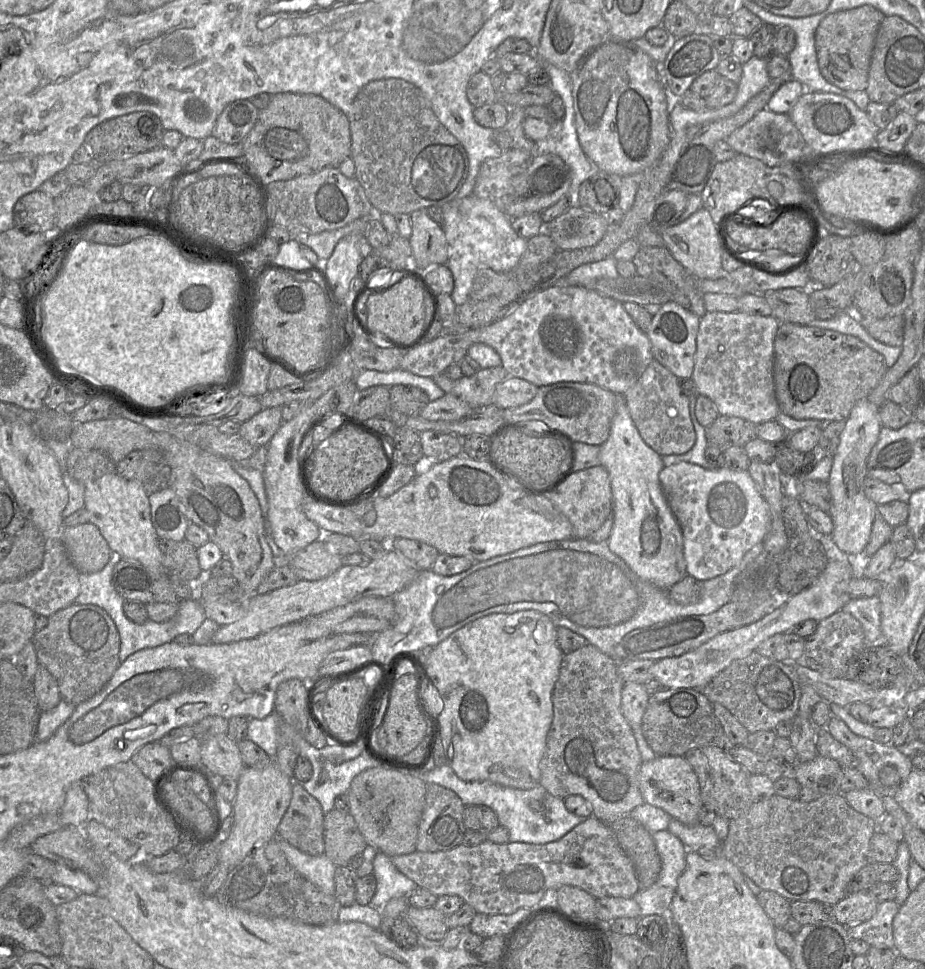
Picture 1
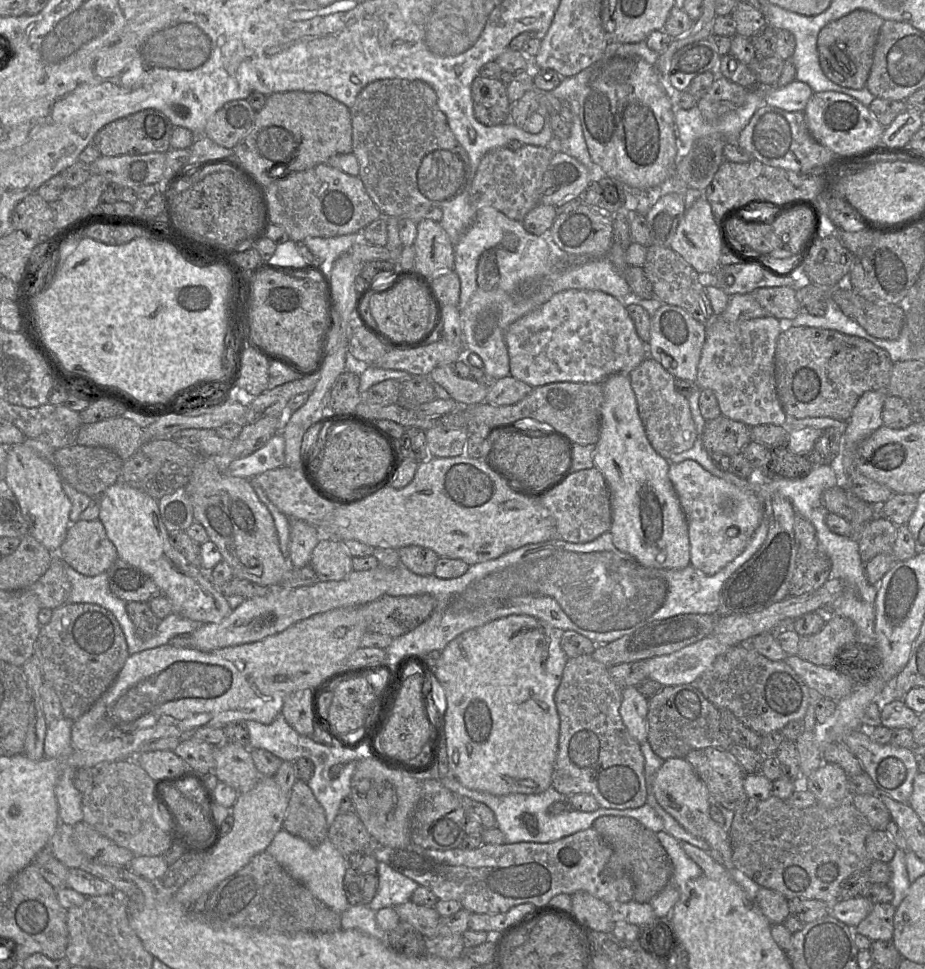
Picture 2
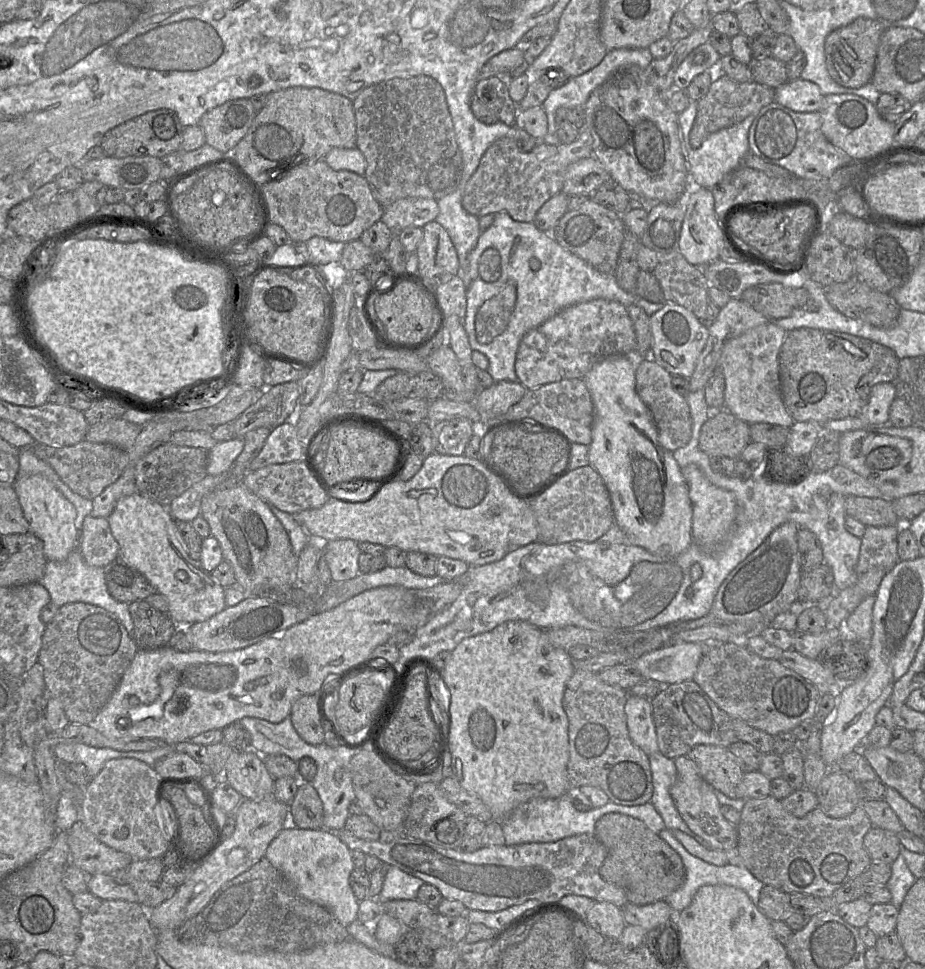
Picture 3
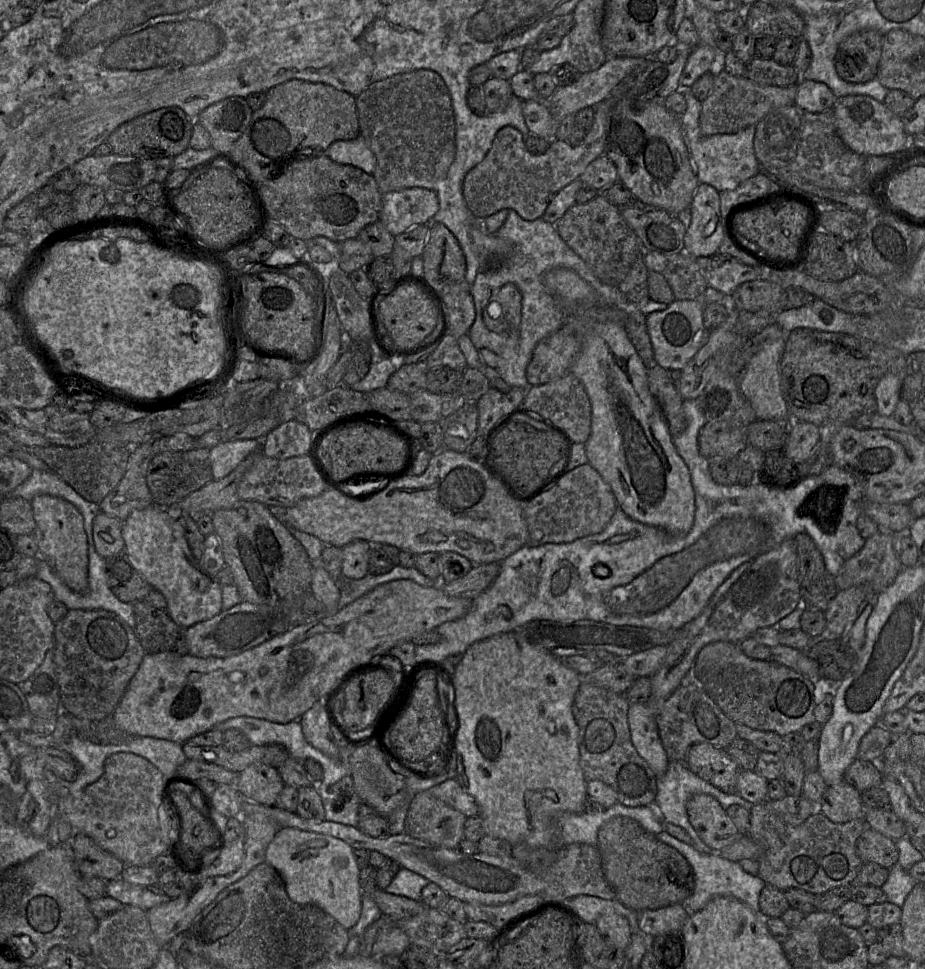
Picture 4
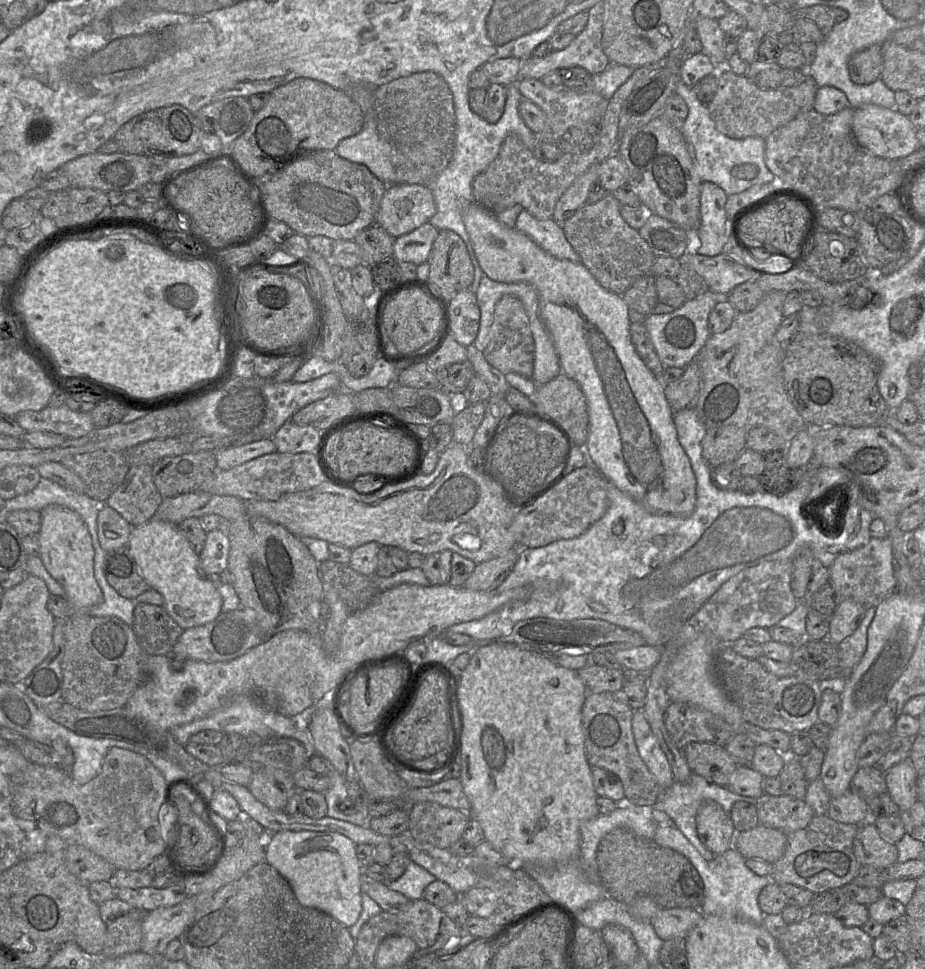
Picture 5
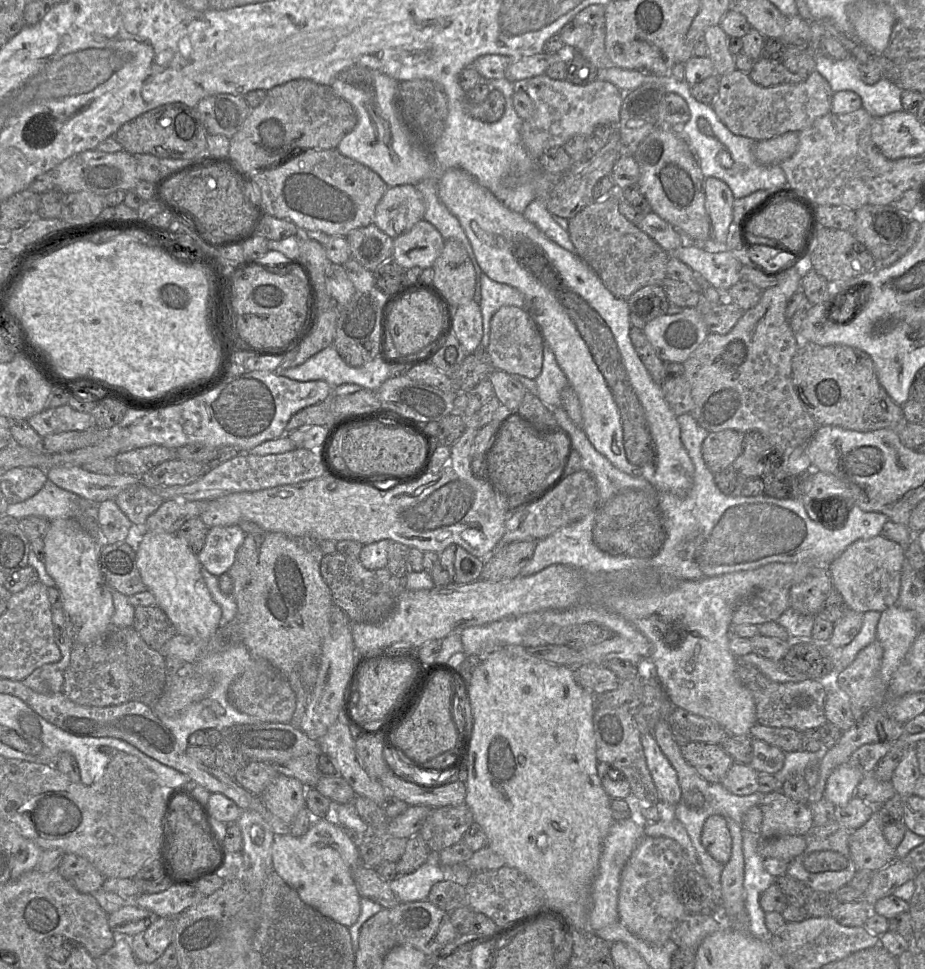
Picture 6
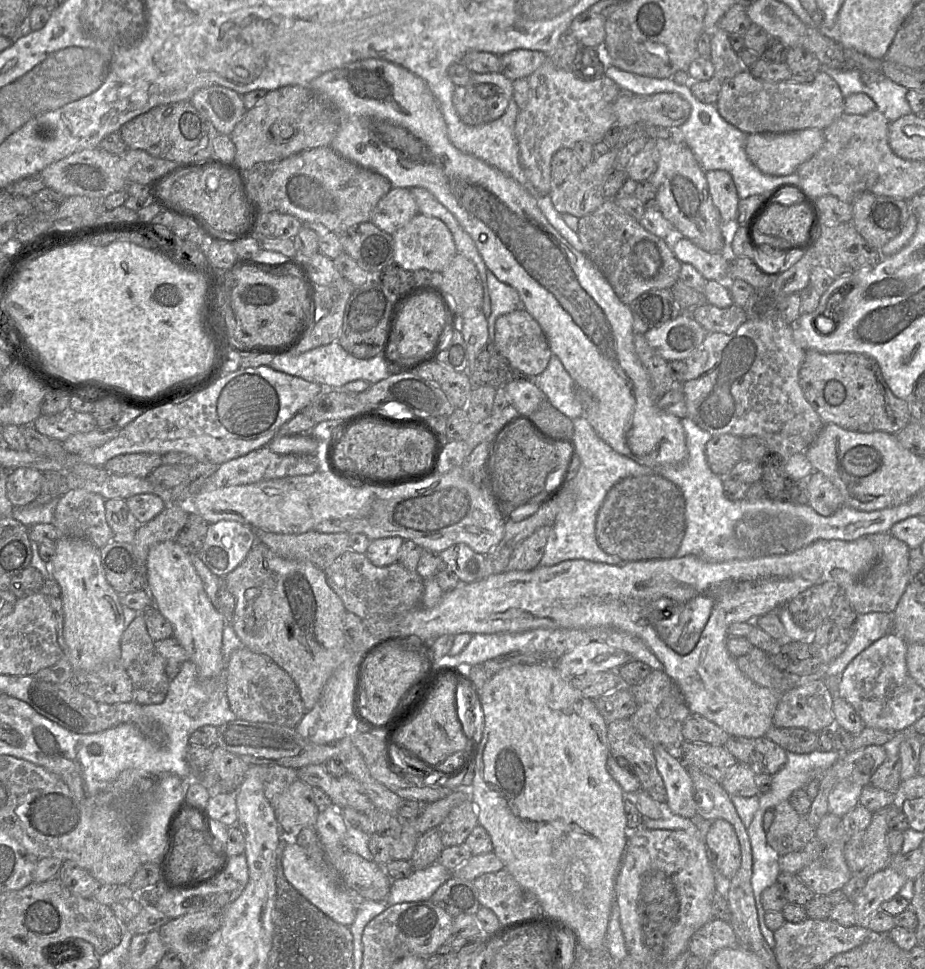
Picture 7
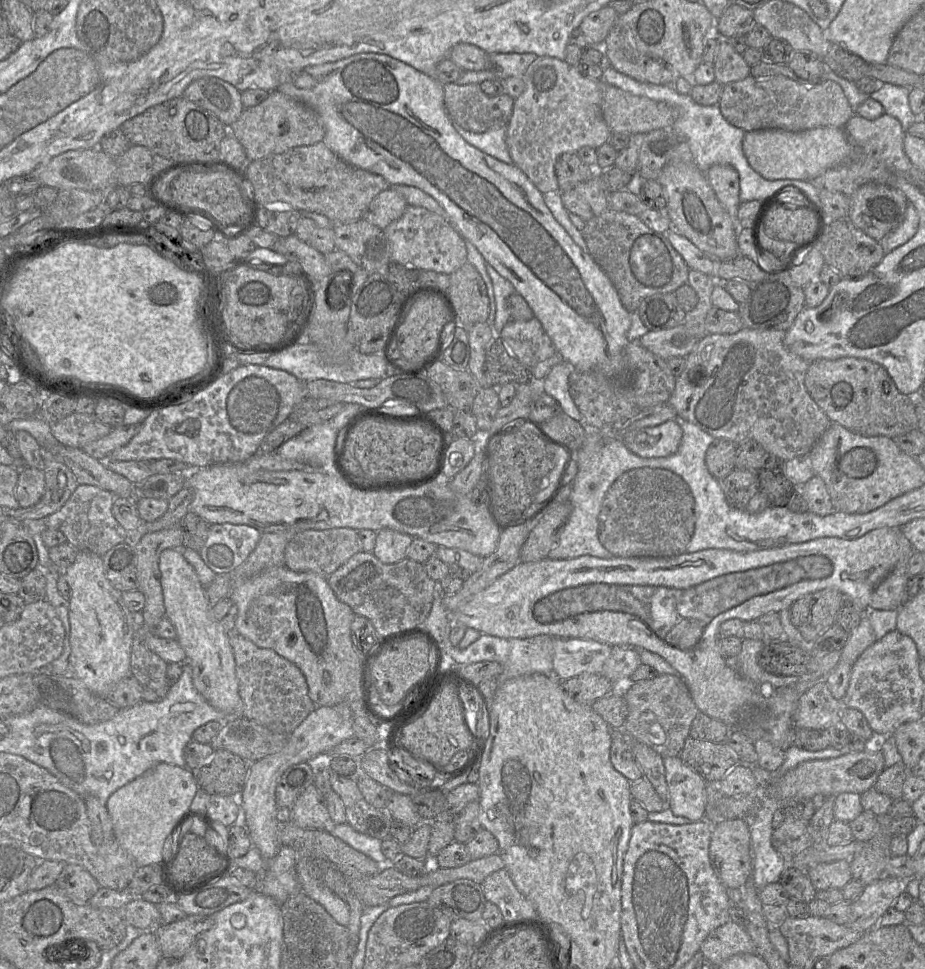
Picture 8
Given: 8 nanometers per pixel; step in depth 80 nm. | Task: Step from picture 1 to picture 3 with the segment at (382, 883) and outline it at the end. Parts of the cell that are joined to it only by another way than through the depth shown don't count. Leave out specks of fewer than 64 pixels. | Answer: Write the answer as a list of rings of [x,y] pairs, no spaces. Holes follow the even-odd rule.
[[[391,865],[385,875],[381,892],[375,897],[375,900],[379,904],[390,900],[414,900],[423,883],[425,882],[420,878]]]

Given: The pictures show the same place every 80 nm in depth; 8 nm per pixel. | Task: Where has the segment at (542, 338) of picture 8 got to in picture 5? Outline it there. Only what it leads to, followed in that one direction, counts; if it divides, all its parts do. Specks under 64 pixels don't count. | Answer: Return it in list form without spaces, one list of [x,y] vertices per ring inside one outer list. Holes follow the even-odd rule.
[[[503,295],[497,302],[490,326],[490,342],[483,351],[485,359],[504,375],[516,373],[531,378],[534,371],[535,344],[529,318],[522,302],[515,296]]]

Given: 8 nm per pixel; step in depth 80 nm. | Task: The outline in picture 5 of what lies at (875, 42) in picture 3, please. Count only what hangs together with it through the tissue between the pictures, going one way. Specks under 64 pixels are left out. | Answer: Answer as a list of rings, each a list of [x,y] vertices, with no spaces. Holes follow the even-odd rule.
[[[871,45],[853,54],[848,61],[850,79],[856,84],[871,84],[881,77],[883,70],[882,48]]]

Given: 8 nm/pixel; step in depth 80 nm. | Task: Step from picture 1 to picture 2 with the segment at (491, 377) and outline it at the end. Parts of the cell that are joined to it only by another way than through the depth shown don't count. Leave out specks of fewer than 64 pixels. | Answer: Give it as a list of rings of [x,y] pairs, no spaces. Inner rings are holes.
[[[454,364],[440,366],[430,373],[433,382],[443,387],[453,400],[459,404],[477,404],[484,402],[491,382],[478,382],[457,376]]]

